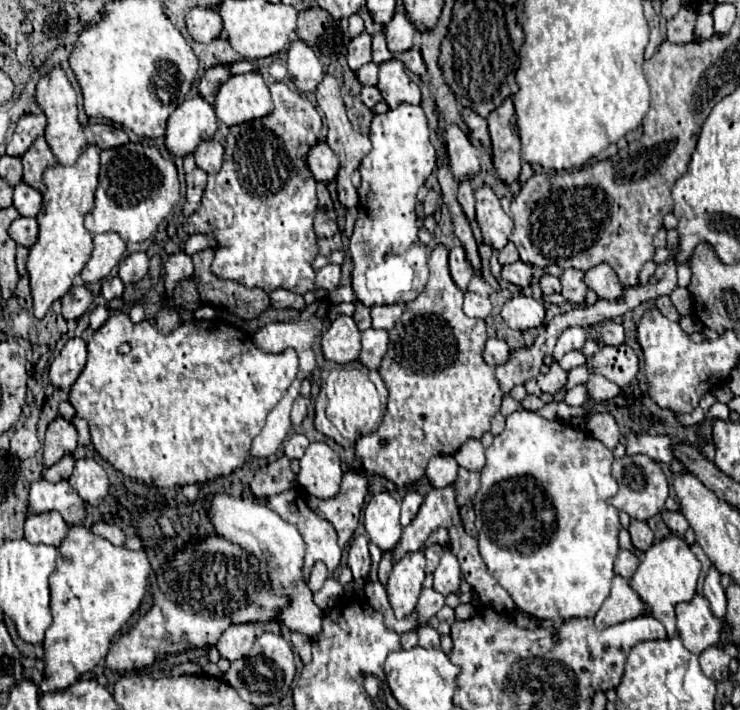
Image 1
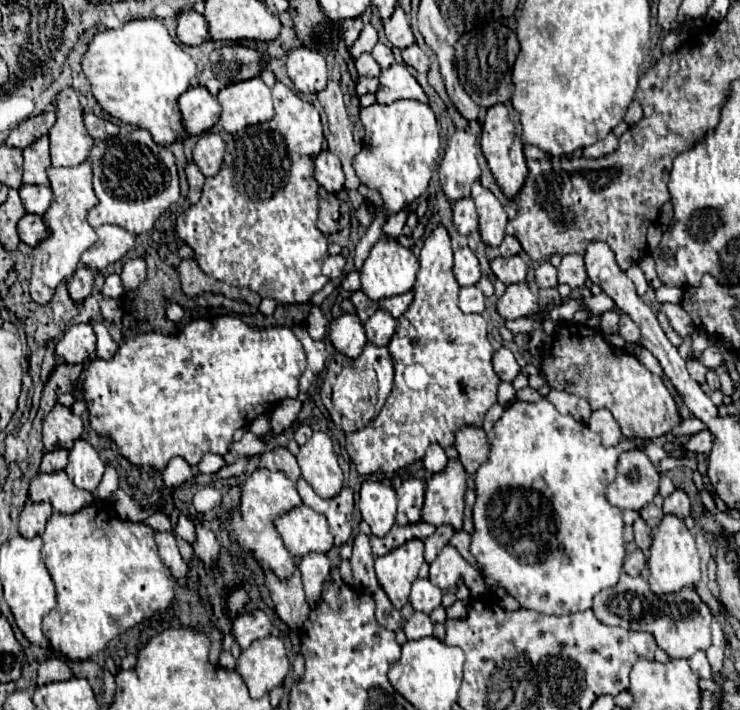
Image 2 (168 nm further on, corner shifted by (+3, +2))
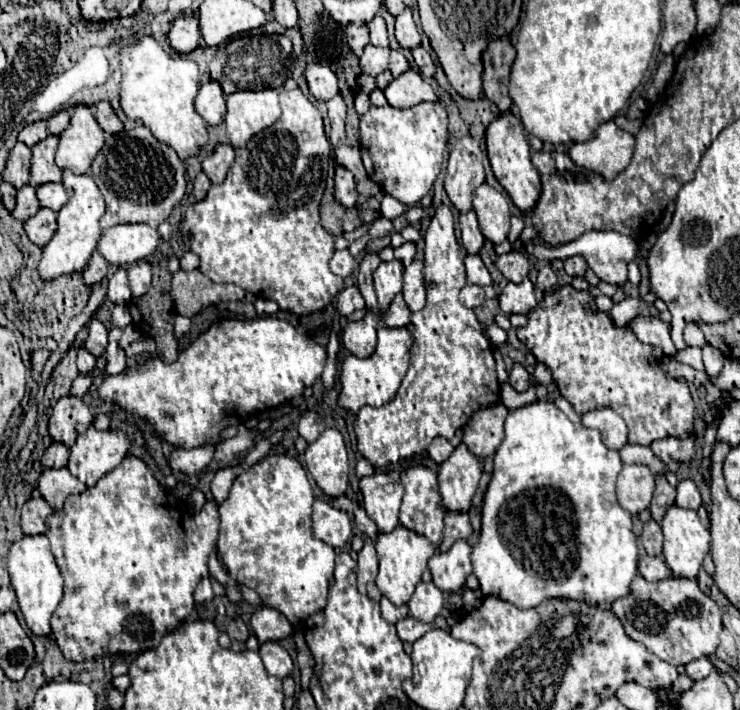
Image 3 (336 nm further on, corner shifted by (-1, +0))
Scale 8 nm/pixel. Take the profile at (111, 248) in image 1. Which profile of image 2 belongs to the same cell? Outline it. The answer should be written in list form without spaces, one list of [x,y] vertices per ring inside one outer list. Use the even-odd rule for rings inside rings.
[[[100,226],[96,234],[98,242],[82,254],[82,264],[96,272],[124,258],[134,246],[134,236],[120,226]]]

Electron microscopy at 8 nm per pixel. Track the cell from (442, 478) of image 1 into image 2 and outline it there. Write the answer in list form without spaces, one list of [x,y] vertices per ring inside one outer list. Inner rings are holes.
[[[432,444],[424,456],[424,468],[430,474],[438,474],[440,470],[444,470],[444,466],[448,464],[448,458],[444,454],[444,450],[438,444]]]

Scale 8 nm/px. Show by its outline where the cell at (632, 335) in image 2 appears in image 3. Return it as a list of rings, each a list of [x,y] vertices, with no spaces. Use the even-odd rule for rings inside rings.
[[[636,316],[630,322],[630,328],[634,330],[634,334],[636,334],[636,338],[640,342],[652,344],[652,346],[660,346],[666,356],[674,356],[676,354],[676,346],[670,340],[670,326],[666,322],[662,322],[660,318]]]

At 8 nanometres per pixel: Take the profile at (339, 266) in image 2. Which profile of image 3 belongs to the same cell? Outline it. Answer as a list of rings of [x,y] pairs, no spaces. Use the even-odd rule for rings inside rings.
[[[336,250],[334,256],[332,256],[332,260],[330,260],[332,272],[338,274],[338,276],[342,276],[342,278],[348,276],[348,274],[352,274],[354,264],[356,264],[356,260],[354,260],[354,256],[348,250]]]

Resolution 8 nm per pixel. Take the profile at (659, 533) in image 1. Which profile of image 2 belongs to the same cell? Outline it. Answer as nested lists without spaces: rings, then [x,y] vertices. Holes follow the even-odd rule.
[[[650,502],[648,506],[644,506],[642,508],[642,512],[640,512],[640,516],[652,526],[652,528],[658,528],[658,524],[662,522],[662,518],[664,518],[664,512],[662,512],[662,508],[660,506],[656,506],[654,502]]]

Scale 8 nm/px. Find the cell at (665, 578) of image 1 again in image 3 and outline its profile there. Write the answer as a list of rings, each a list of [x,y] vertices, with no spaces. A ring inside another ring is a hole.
[[[672,504],[672,508],[668,508],[668,512],[664,514],[660,526],[664,532],[664,558],[672,574],[676,578],[696,578],[702,566],[702,560],[710,550],[710,530],[702,524],[702,520],[698,518],[698,512]]]

